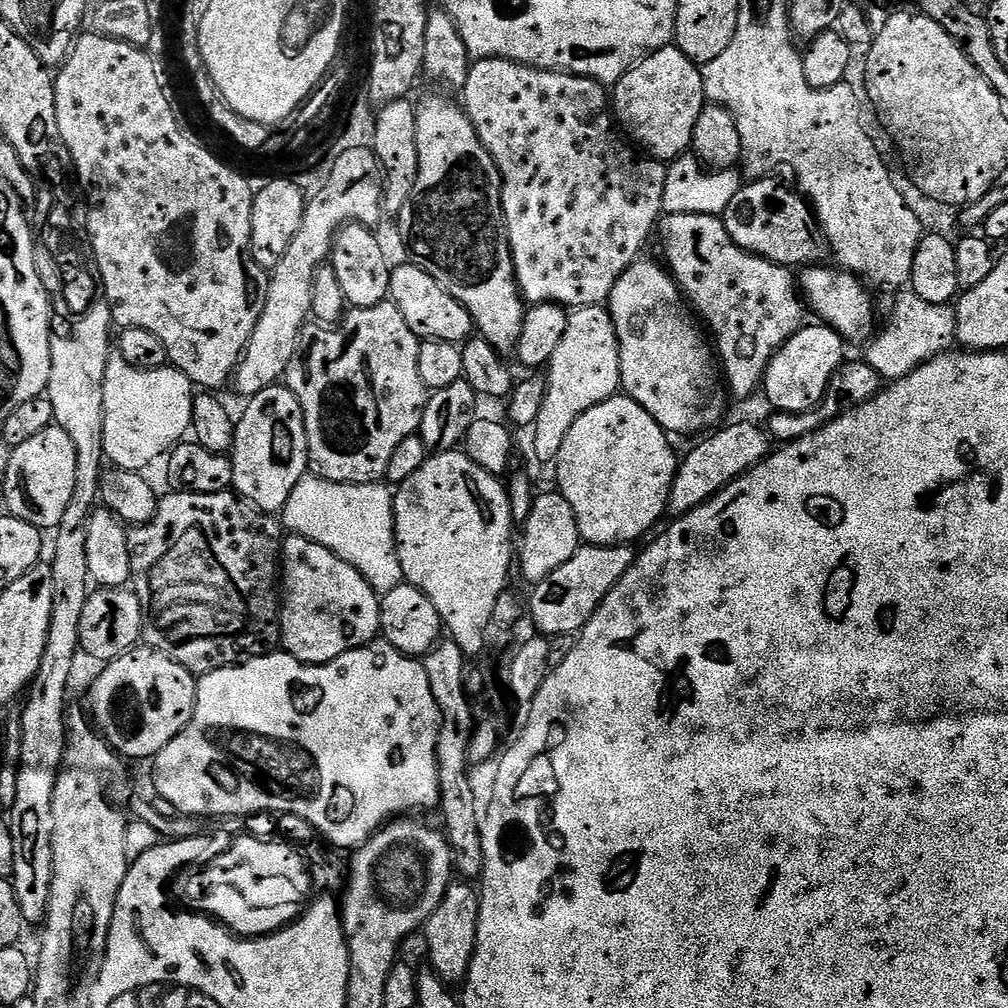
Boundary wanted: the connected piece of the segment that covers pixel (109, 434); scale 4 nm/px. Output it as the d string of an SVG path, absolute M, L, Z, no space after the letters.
M119 354L109 355L104 383L104 454L117 469L125 472L140 472L175 448L178 442L189 435L192 426L192 402L194 385L192 379L177 368L139 368L130 366Z

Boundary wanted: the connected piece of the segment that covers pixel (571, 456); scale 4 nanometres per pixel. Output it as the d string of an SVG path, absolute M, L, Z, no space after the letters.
M623 394L611 396L606 402L586 410L582 414L582 418L578 418L578 422L574 422L574 426L570 426L570 434L566 434L566 442L562 442L562 450L556 455L554 461L554 469L556 468L555 487L564 495L566 502L570 502L570 510L574 510L574 518L578 522L580 538L585 545L598 548L635 545L637 543L635 540L642 539L663 518L664 512L666 516L670 508L672 483L678 467L678 452L676 456L676 452L672 449L672 444L668 440L671 440L669 433L665 432L658 422L654 422L654 418L650 414L646 414L646 410L642 410L642 406L638 406L638 402L634 402Z

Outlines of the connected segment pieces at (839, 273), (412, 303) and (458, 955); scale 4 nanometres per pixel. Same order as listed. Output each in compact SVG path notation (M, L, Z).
M808 266L799 273L798 288L806 301L807 307L817 312L819 319L833 328L845 341L871 341L878 328L876 312L872 309L872 296L868 293L869 285L861 277L852 272L841 270L839 267Z
M415 262L395 265L388 291L390 302L402 310L406 326L414 330L421 341L441 340L447 344L459 345L473 335L472 316L427 270Z
M471 883L449 884L438 910L429 918L422 929L422 936L428 939L428 960L430 968L445 982L463 981L476 949L478 918L480 917L480 893Z

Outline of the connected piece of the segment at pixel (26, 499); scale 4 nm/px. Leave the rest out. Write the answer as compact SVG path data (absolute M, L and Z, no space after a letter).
M58 427L42 430L35 438L22 442L22 446L12 449L10 466L6 470L6 486L2 496L8 503L7 511L13 516L30 522L30 526L41 530L54 530L70 506L76 481L76 451L70 434Z

